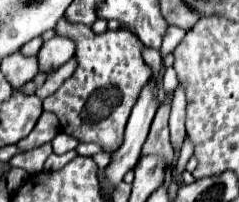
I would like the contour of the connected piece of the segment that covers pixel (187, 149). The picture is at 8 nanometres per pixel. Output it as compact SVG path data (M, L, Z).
M184 137L184 143L182 143L182 151L180 151L180 159L178 159L178 173L184 171L184 165L188 163L188 159L194 155L194 147L192 143L188 141L188 137Z

